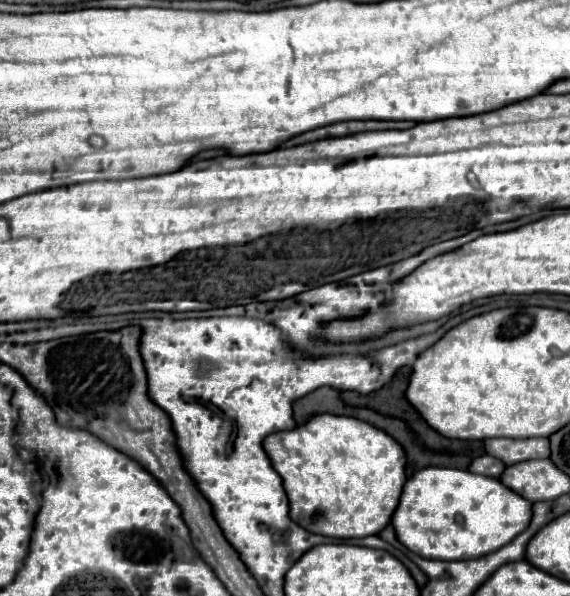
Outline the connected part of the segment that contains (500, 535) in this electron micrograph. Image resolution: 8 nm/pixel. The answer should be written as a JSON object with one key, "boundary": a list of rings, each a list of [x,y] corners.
{"boundary":[[[426,467],[416,471],[404,485],[392,525],[398,541],[420,557],[472,559],[498,551],[526,529],[530,503],[508,491],[498,479],[450,467]]]}

